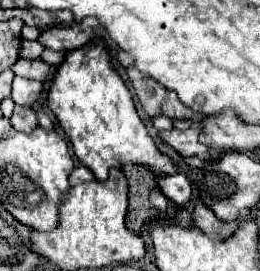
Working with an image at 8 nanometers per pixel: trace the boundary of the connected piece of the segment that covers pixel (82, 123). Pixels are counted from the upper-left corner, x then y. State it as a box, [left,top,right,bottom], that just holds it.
[47,39,177,181]

